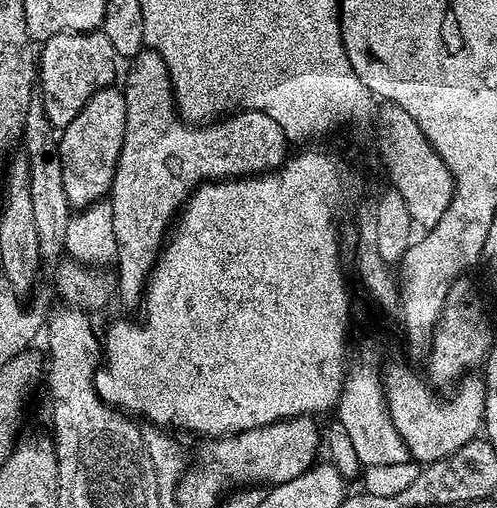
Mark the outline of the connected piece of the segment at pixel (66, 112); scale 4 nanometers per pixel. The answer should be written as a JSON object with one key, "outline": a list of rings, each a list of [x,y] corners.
{"outline":[[[79,32],[77,34],[57,34],[51,38],[45,39],[41,43],[41,52],[37,55],[37,85],[36,90],[40,95],[40,101],[44,112],[48,116],[50,125],[55,128],[61,128],[72,124],[72,120],[76,120],[80,108],[84,108],[84,104],[88,104],[88,100],[92,100],[92,96],[105,86],[115,85],[114,79],[114,62],[119,61],[118,54],[112,48],[112,44],[108,40],[108,36],[104,36],[100,32]]]}

